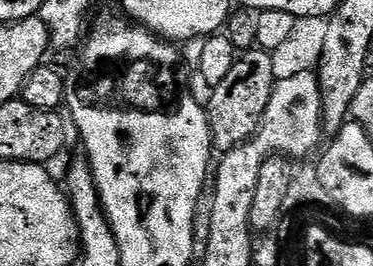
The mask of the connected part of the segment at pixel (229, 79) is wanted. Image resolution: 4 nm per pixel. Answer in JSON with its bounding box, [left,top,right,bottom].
[207,48,273,151]

